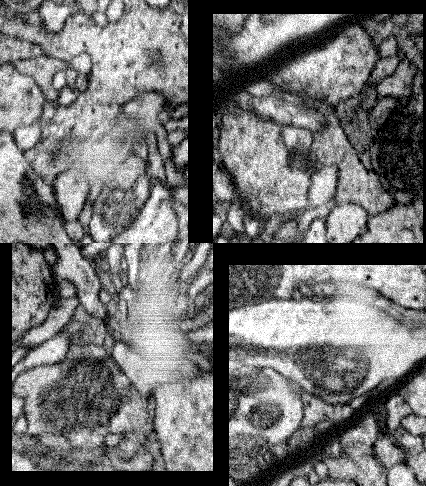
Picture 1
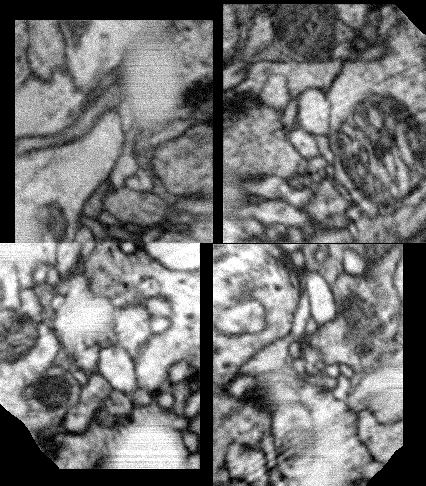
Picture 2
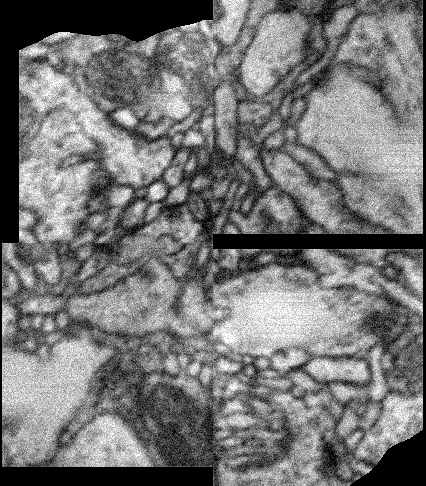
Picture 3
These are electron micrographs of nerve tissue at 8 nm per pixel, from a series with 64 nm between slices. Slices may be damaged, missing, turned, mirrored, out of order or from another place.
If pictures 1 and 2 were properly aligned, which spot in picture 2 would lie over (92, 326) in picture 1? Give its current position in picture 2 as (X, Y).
(327, 262)

